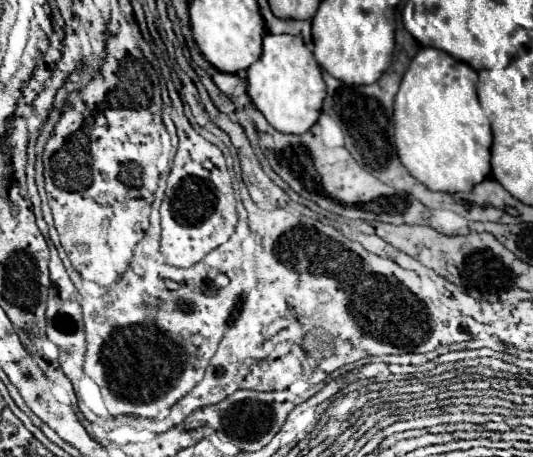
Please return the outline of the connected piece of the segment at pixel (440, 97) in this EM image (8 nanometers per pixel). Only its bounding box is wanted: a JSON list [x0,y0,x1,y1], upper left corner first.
[394,47,492,191]

